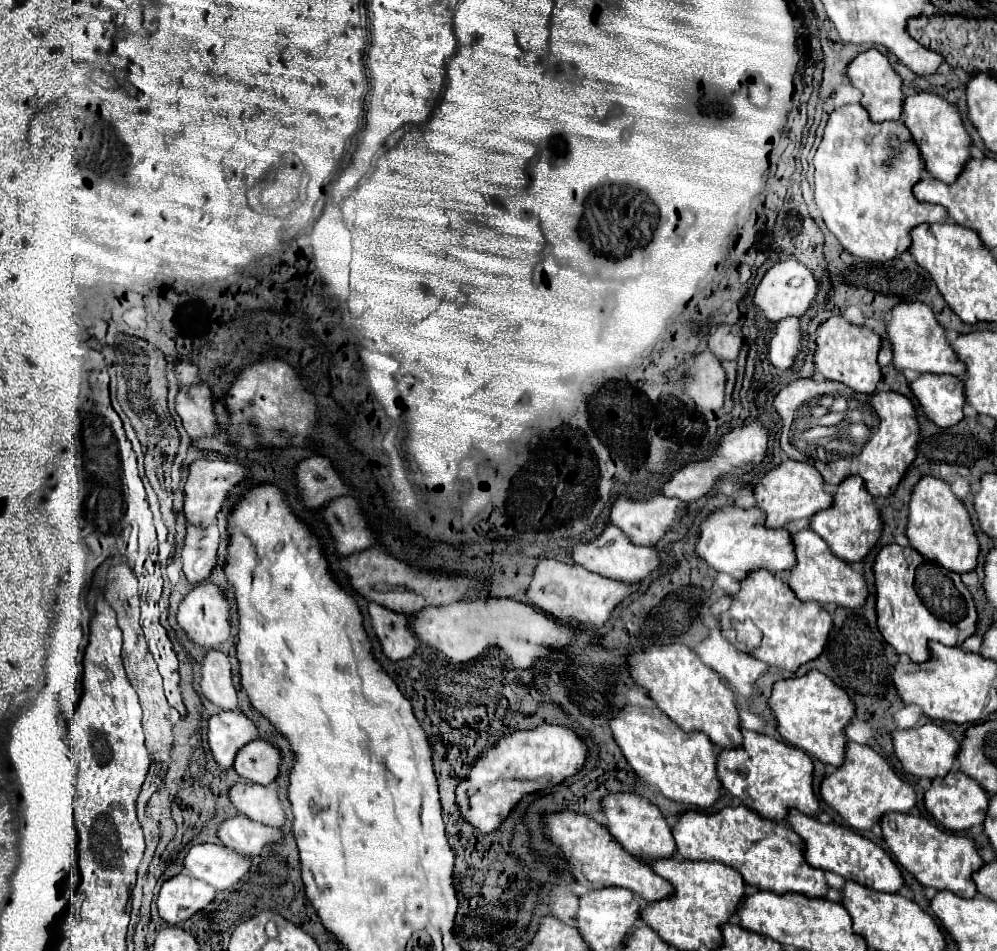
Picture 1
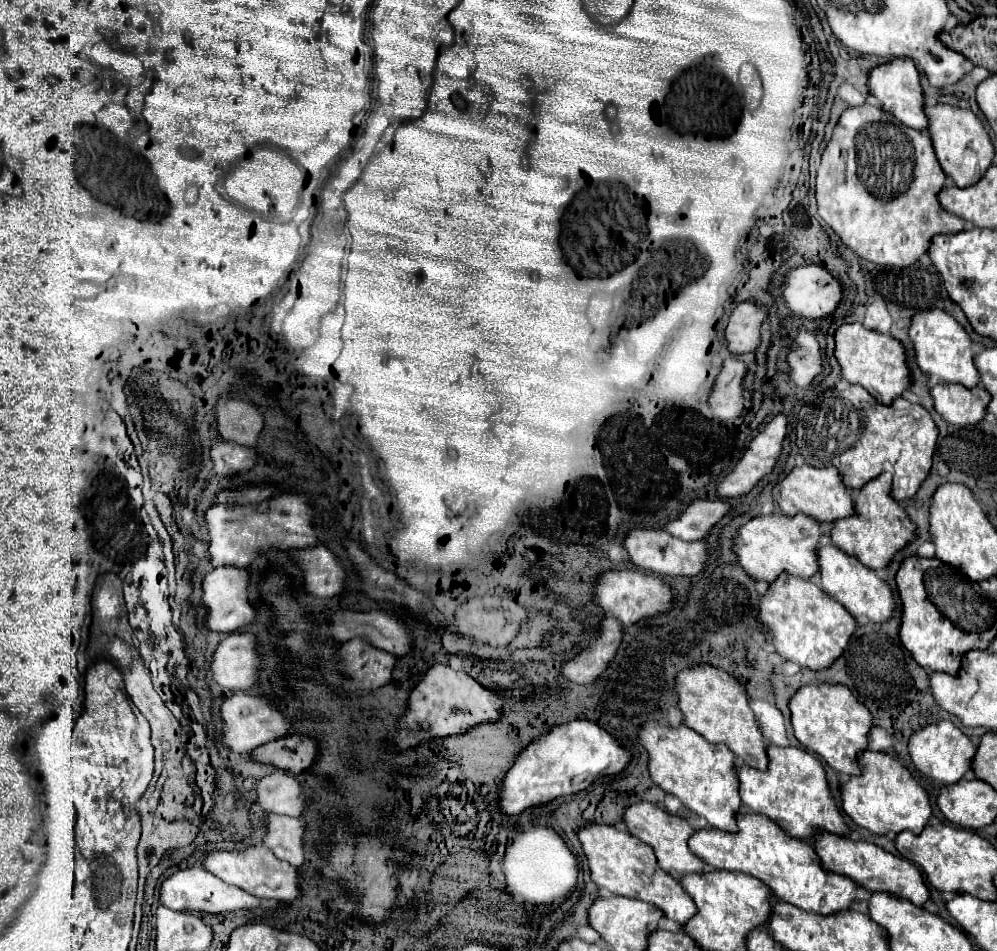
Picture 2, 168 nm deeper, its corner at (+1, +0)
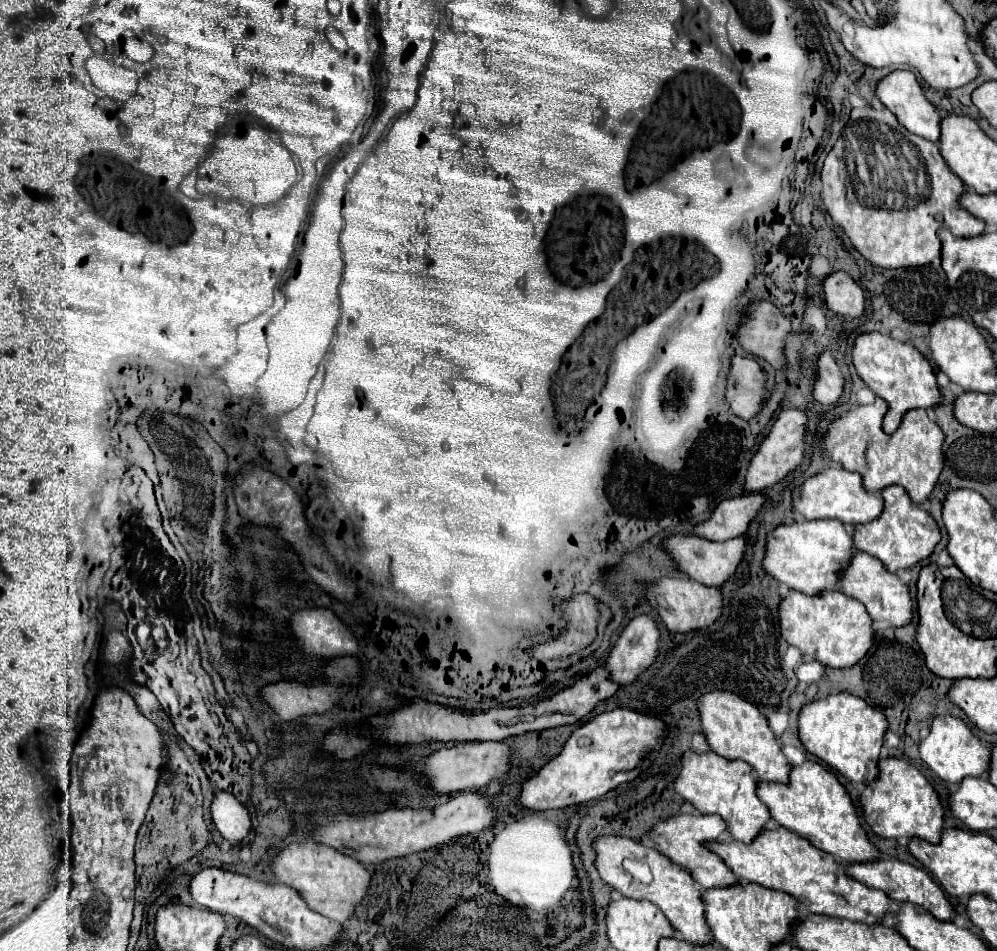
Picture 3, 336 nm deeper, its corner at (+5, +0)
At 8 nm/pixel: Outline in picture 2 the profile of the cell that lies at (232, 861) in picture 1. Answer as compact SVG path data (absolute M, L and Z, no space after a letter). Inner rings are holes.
M245 848L241 852L209 852L205 858L205 868L219 876L221 880L243 888L245 892L259 896L259 898L277 898L291 902L295 898L301 898L301 884L297 868L285 860L279 860L269 848Z

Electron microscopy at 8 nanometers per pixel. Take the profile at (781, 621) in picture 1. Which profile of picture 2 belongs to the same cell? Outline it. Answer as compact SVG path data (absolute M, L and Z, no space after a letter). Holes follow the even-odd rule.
M779 576L771 584L769 592L761 598L759 622L767 628L775 650L783 658L809 670L829 668L829 664L845 652L853 632L857 630L857 620L843 604L825 594L817 584L795 576Z

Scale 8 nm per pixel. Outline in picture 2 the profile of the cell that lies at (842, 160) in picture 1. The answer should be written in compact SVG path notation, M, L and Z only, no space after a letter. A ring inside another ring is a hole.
M863 104L847 108L835 126L821 154L815 196L819 216L855 254L879 266L907 268L929 250L933 236L965 230L965 220L945 212L939 204L937 196L945 182L947 176L939 168L929 132L909 128L889 112ZM857 132L867 150L867 180L859 174L857 166Z

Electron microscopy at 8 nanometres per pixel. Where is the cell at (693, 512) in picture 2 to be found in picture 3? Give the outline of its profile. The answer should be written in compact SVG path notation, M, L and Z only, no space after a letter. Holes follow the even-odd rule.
M743 494L739 498L721 500L707 522L693 526L693 534L717 542L737 538L747 530L749 522L755 518L763 502L765 496L761 494Z

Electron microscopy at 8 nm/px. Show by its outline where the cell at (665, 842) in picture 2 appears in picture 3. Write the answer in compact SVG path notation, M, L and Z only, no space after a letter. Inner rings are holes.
M677 814L669 818L659 818L657 824L649 830L649 838L655 842L655 850L667 856L675 866L679 868L689 868L691 878L701 886L701 888L717 888L717 886L729 886L735 882L735 876L725 864L721 862L719 856L711 854L705 848L705 842L719 840L719 836L725 832L725 822L719 816L695 816L695 814Z

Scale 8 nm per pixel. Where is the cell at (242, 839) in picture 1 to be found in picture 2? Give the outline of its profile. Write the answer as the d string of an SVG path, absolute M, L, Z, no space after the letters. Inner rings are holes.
M271 814L267 818L267 836L263 844L277 854L281 860L289 860L295 866L305 864L305 848L303 848L305 822L301 818L277 816Z

